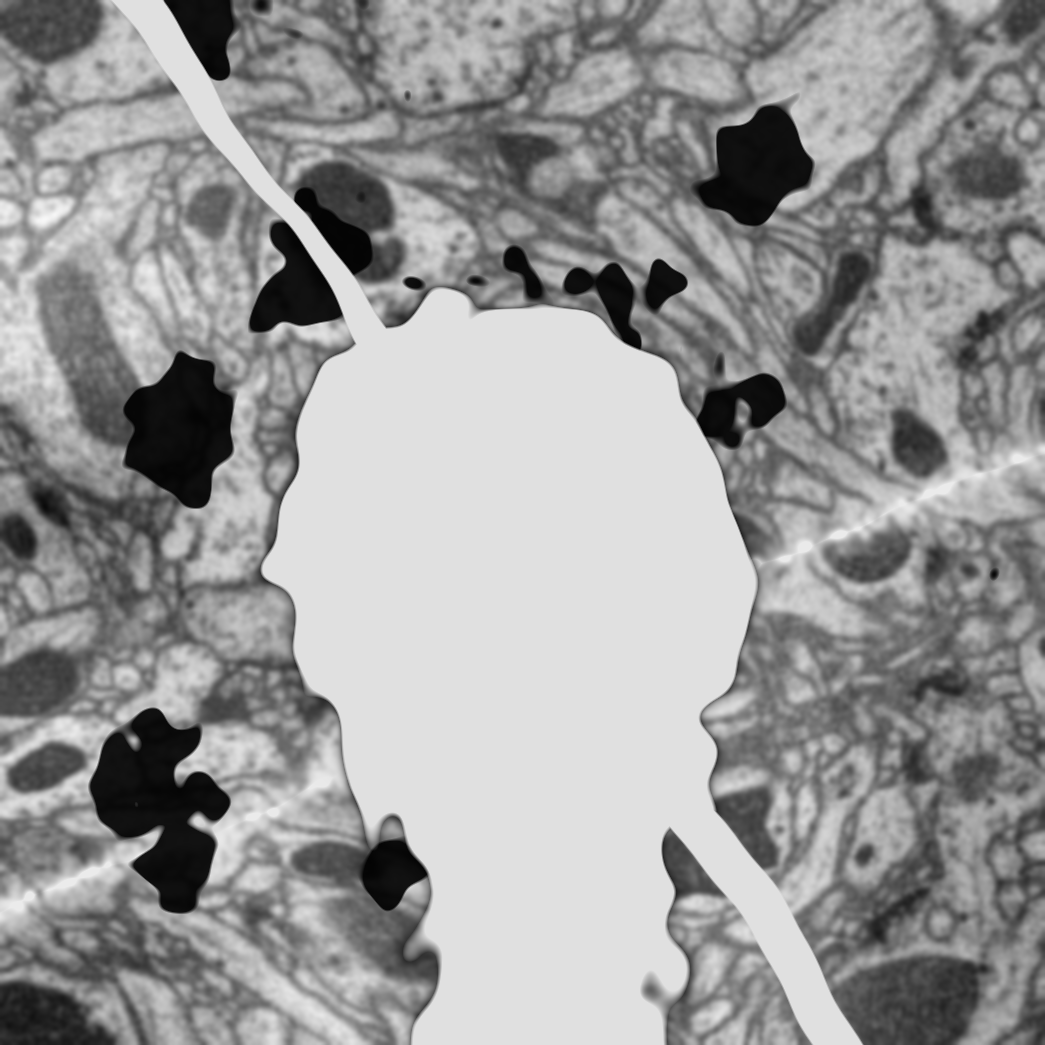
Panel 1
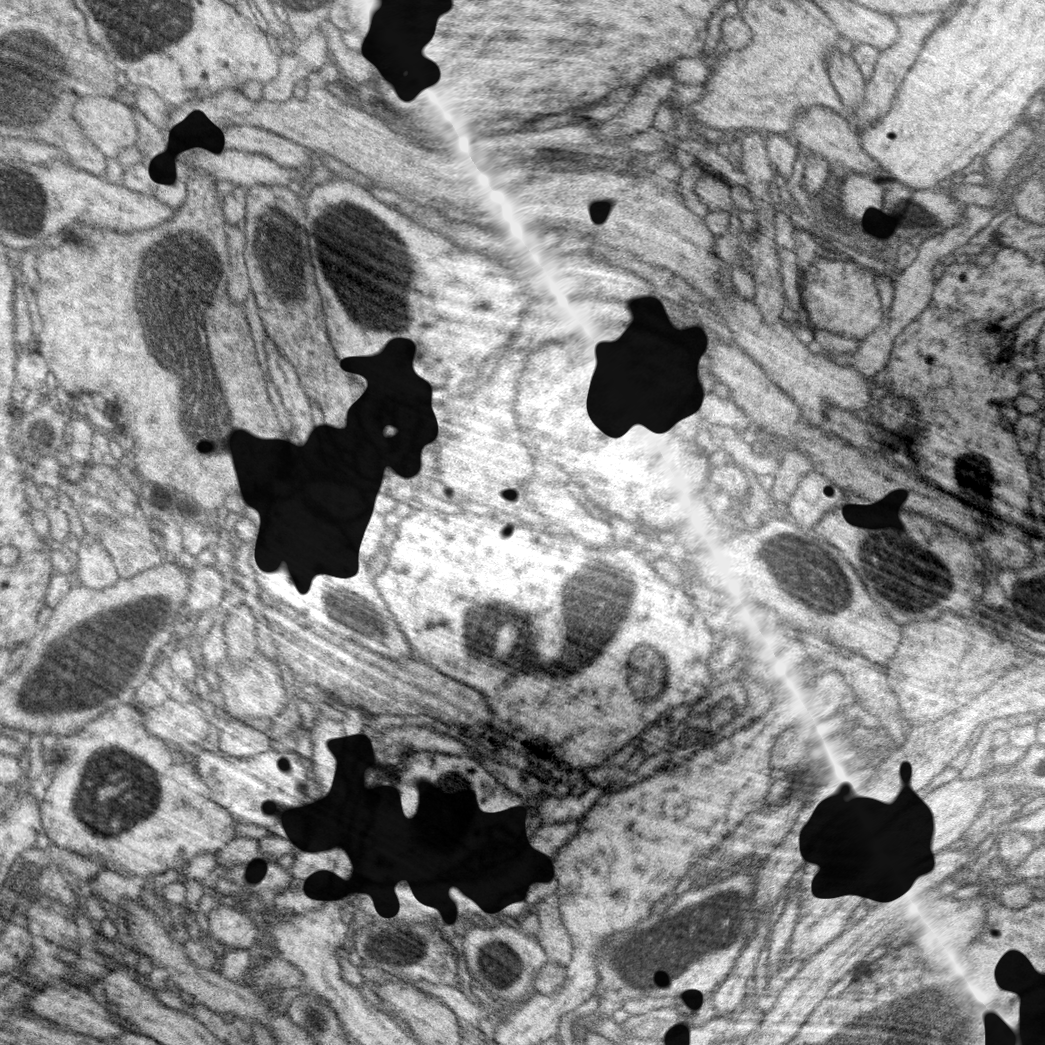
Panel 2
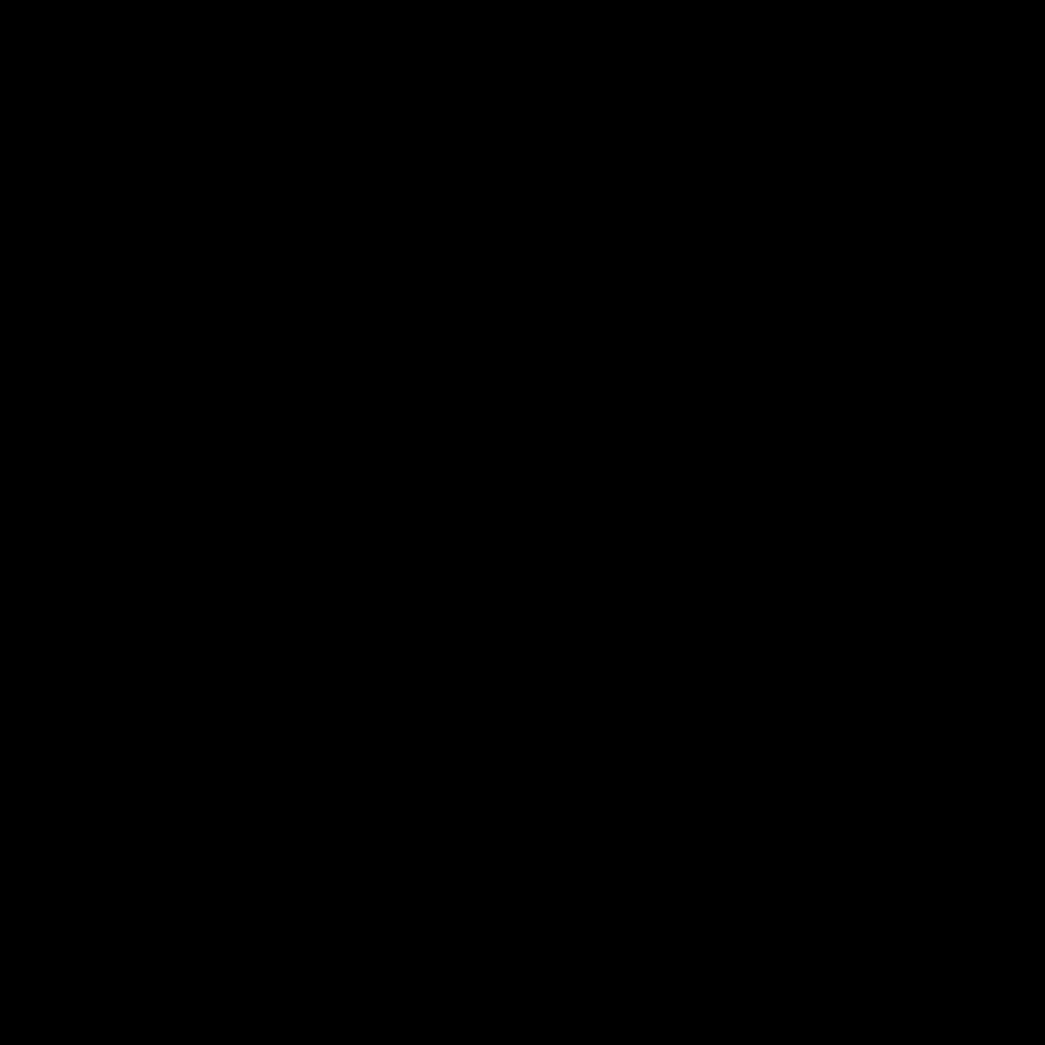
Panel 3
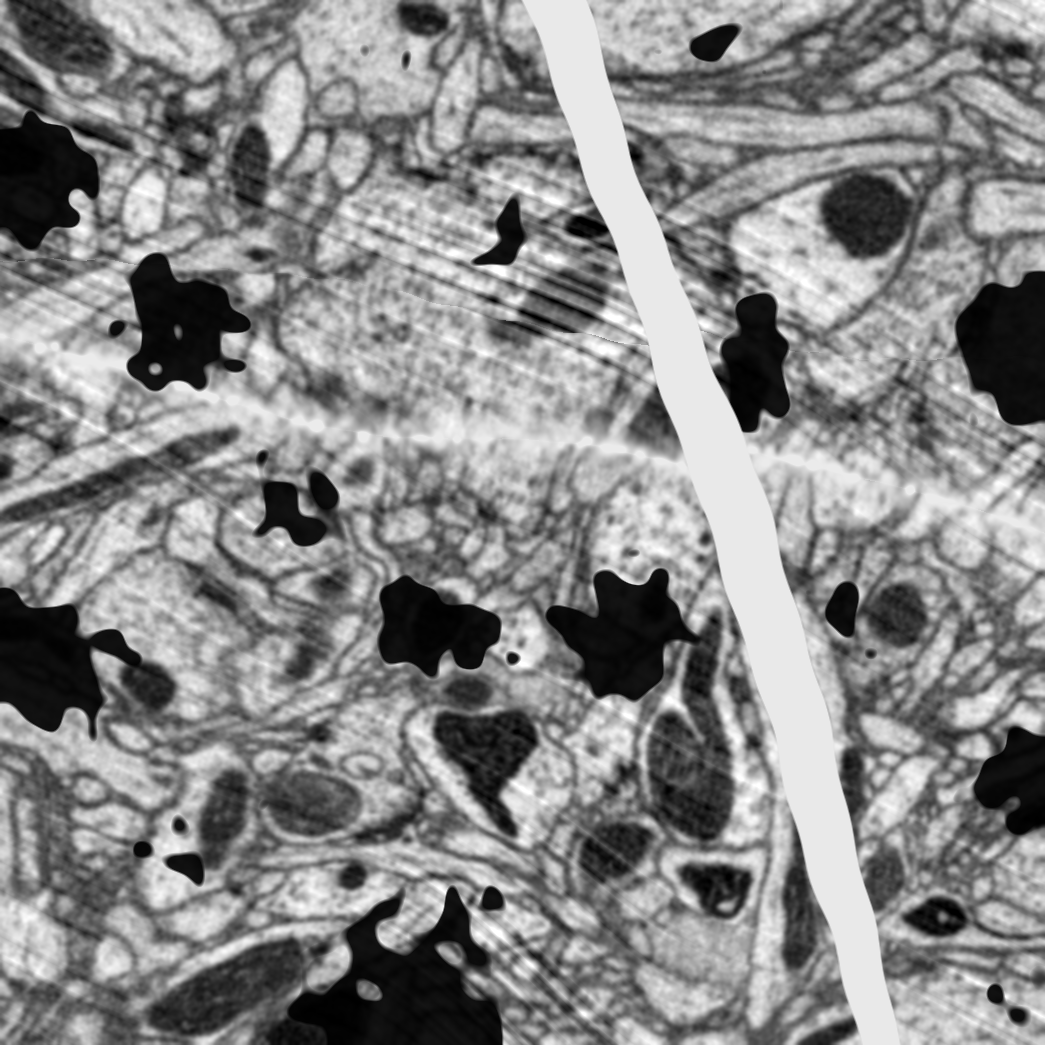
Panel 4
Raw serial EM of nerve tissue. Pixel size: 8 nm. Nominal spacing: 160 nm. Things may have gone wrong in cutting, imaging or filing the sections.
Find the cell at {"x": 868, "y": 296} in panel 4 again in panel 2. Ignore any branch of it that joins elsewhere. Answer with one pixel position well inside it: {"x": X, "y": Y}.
{"x": 400, "y": 315}

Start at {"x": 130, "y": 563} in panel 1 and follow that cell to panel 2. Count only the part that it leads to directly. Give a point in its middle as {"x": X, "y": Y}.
{"x": 208, "y": 589}

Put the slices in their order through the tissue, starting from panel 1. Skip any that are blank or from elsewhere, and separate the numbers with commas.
1, 2, 4

